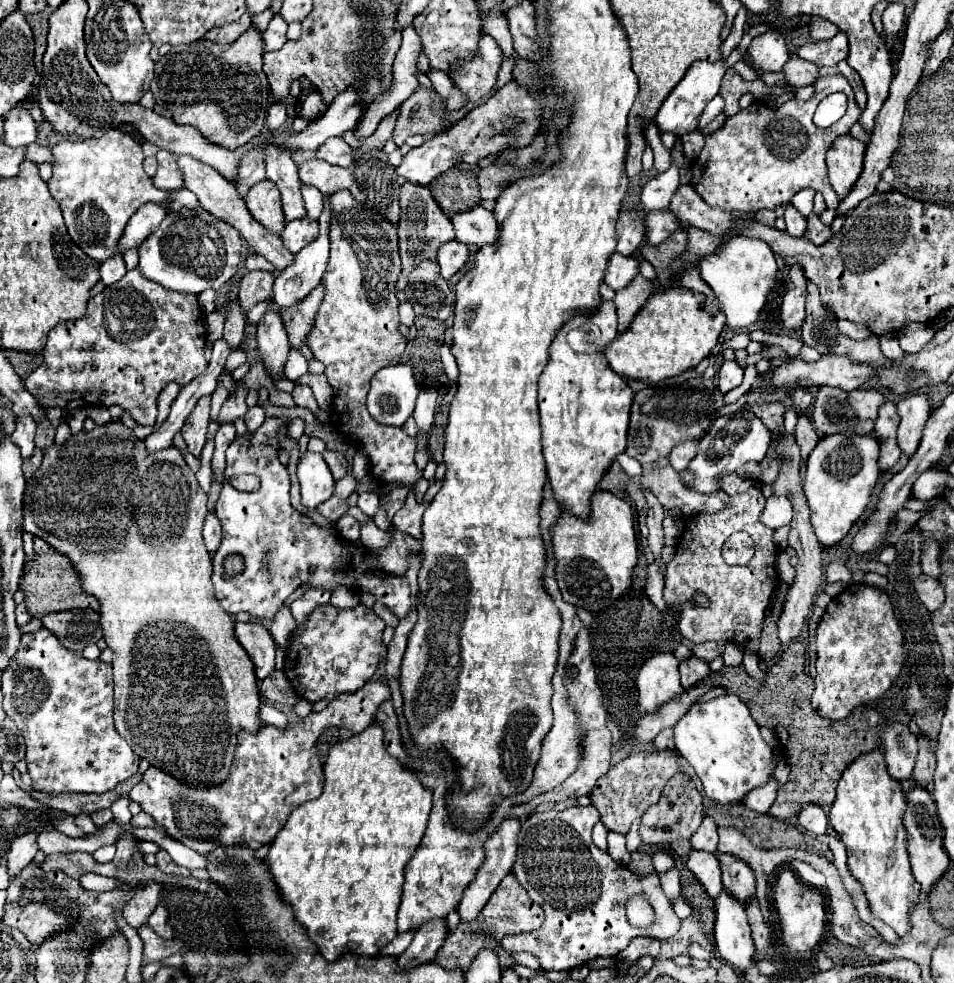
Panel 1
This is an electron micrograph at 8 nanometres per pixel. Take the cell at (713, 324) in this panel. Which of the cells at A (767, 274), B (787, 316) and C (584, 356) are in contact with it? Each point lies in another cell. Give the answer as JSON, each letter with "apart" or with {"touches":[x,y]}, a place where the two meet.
{"A":{"touches":[721,311]},"B":"apart","C":{"touches":[609,363]}}

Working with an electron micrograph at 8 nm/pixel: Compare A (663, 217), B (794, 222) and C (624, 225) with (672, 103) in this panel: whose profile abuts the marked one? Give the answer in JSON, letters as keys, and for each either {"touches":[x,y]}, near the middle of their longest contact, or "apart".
{"A":"apart","B":"apart","C":"apart"}

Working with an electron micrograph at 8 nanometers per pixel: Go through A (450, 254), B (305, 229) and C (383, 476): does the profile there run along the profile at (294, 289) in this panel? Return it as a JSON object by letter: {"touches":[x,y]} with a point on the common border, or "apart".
{"A":"apart","B":{"touches":[313,239]},"C":{"touches":[328,239]}}

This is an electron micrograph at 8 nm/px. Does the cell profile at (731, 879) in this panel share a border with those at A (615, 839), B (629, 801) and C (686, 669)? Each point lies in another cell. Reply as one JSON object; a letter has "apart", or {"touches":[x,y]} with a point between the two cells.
{"A":"apart","B":"apart","C":"apart"}

